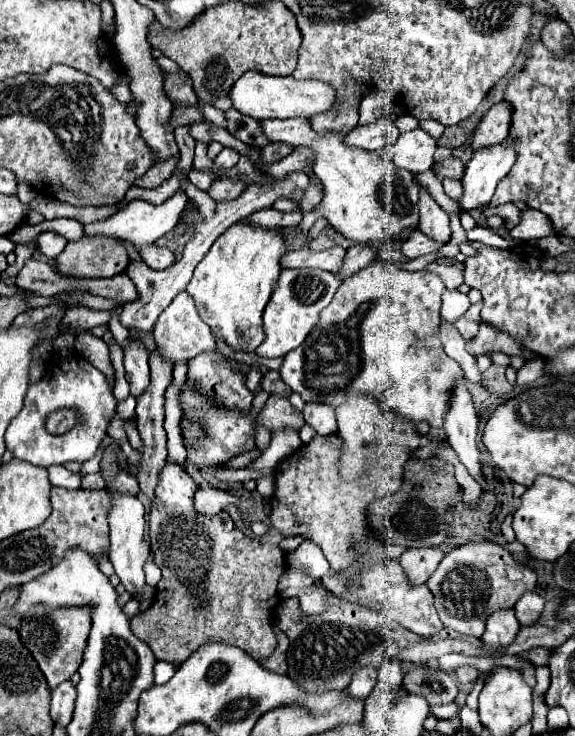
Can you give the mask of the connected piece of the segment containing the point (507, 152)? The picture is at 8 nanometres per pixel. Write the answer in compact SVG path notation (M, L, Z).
M507 137L499 145L491 145L491 149L477 149L473 159L465 167L465 175L461 179L465 187L465 195L459 205L469 211L477 209L491 201L499 181L511 171L515 163L515 137Z

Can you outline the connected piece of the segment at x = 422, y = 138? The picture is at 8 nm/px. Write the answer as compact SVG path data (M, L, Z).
M417 127L413 131L401 133L393 145L385 147L385 157L397 167L409 169L411 173L423 173L433 167L435 149L437 141L427 131Z

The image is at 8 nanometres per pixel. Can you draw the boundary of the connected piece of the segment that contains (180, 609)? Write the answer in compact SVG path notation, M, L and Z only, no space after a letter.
M181 465L163 467L161 481L155 487L155 499L151 501L149 511L151 555L163 577L155 587L153 607L131 619L131 631L153 649L157 661L167 661L173 665L181 665L207 641L235 645L249 653L253 659L269 657L277 647L273 611L279 603L277 581L285 571L285 553L279 549L279 545L259 543L257 539L243 535L225 511L211 517L197 513L193 509L197 489L199 485L185 473Z

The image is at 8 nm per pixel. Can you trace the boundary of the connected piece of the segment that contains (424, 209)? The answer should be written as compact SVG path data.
M413 175L415 185L419 187L419 213L421 213L421 221L419 221L419 229L433 237L439 243L447 243L451 239L451 231L449 231L449 215L435 203L435 199L431 197L431 193L427 191L427 187L423 187L417 181L417 175Z

